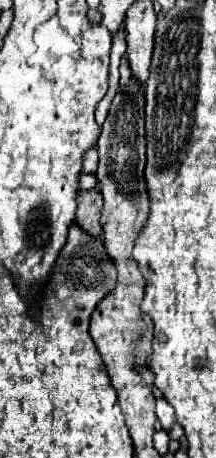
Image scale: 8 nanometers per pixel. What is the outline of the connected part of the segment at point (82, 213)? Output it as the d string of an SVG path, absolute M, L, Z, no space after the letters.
M96 188L78 194L76 224L80 224L80 228L84 228L84 232L88 232L88 236L96 236L96 238L102 236L100 208L102 208L102 196Z

